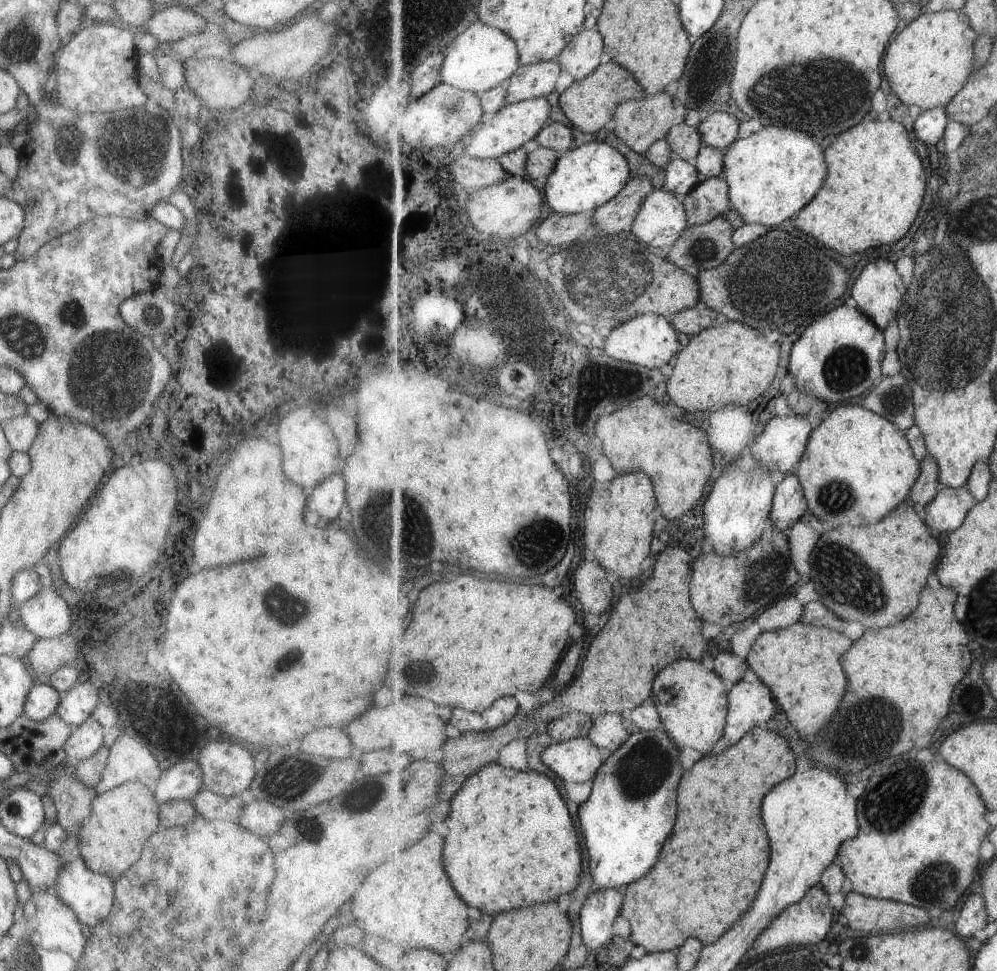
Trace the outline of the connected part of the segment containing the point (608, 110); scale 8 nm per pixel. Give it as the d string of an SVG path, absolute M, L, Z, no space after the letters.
M608 60L587 78L575 81L559 96L559 104L565 116L576 128L582 132L596 132L605 130L605 126L615 120L617 107L626 100L643 100L647 96L645 87L635 80L635 76L625 70L623 66Z

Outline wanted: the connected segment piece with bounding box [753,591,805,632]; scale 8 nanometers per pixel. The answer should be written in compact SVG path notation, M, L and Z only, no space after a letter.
M795 591L762 610L753 622L757 623L762 632L787 628L802 620L805 605L795 596Z

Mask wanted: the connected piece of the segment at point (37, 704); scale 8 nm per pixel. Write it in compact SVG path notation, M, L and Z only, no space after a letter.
M35 683L27 693L22 715L32 721L42 721L54 714L61 694L48 684Z

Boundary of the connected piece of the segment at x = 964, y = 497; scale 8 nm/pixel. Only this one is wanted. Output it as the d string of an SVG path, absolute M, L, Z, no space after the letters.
M944 486L937 498L925 507L926 523L936 534L953 532L963 526L966 516L977 503L978 500L966 486Z

